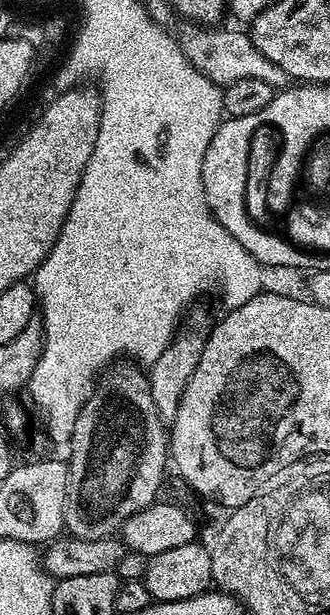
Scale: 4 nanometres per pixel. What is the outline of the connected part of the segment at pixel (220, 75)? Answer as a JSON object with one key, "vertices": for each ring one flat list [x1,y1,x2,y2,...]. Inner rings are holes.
{"vertices":[[184,24,178,33,178,41,182,52,190,60,202,76,206,76,216,86,221,88,234,84,234,80,266,80,273,88,284,88,289,85,290,79,274,60,266,60,258,48,254,48,251,37,240,30,220,30,199,24]]}

